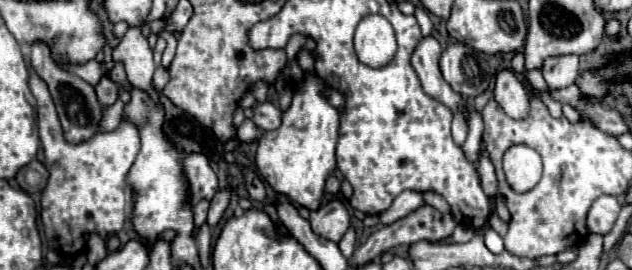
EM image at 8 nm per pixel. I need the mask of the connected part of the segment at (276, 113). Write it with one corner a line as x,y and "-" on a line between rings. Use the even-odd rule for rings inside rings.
257,101
253,105
253,123
263,131
277,129
281,125
281,109
275,107
271,101

